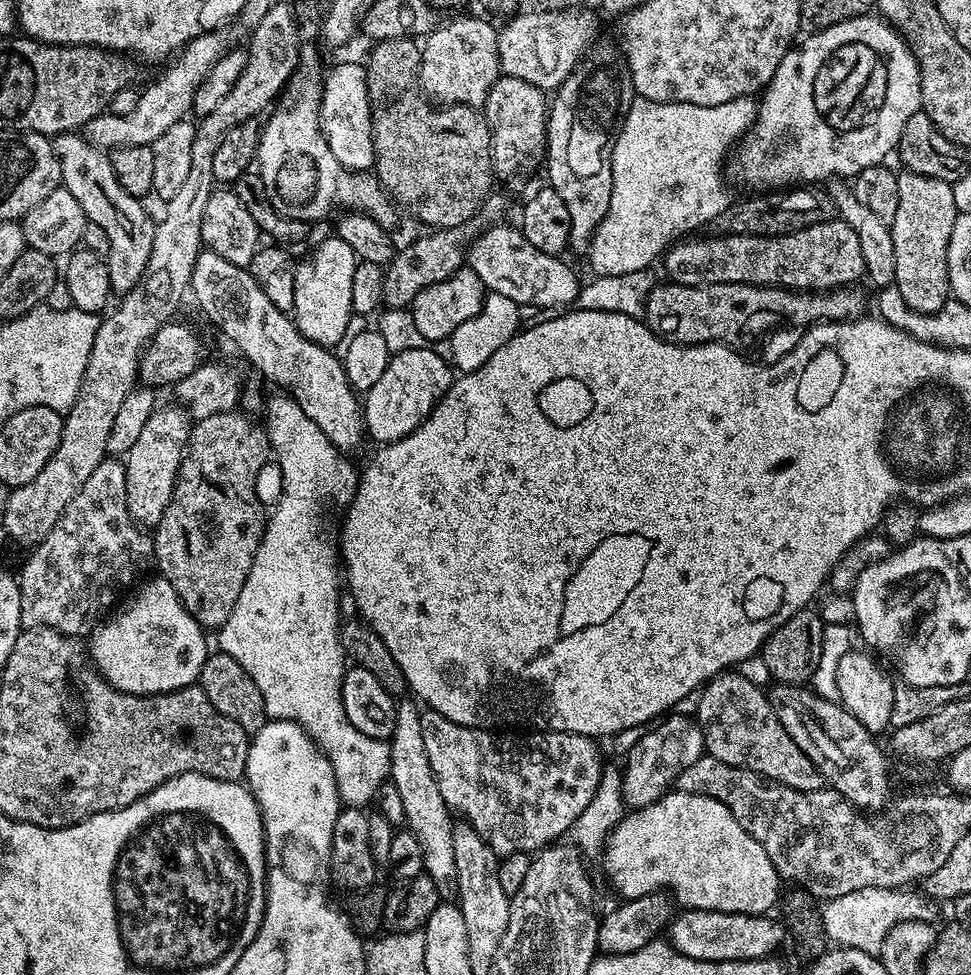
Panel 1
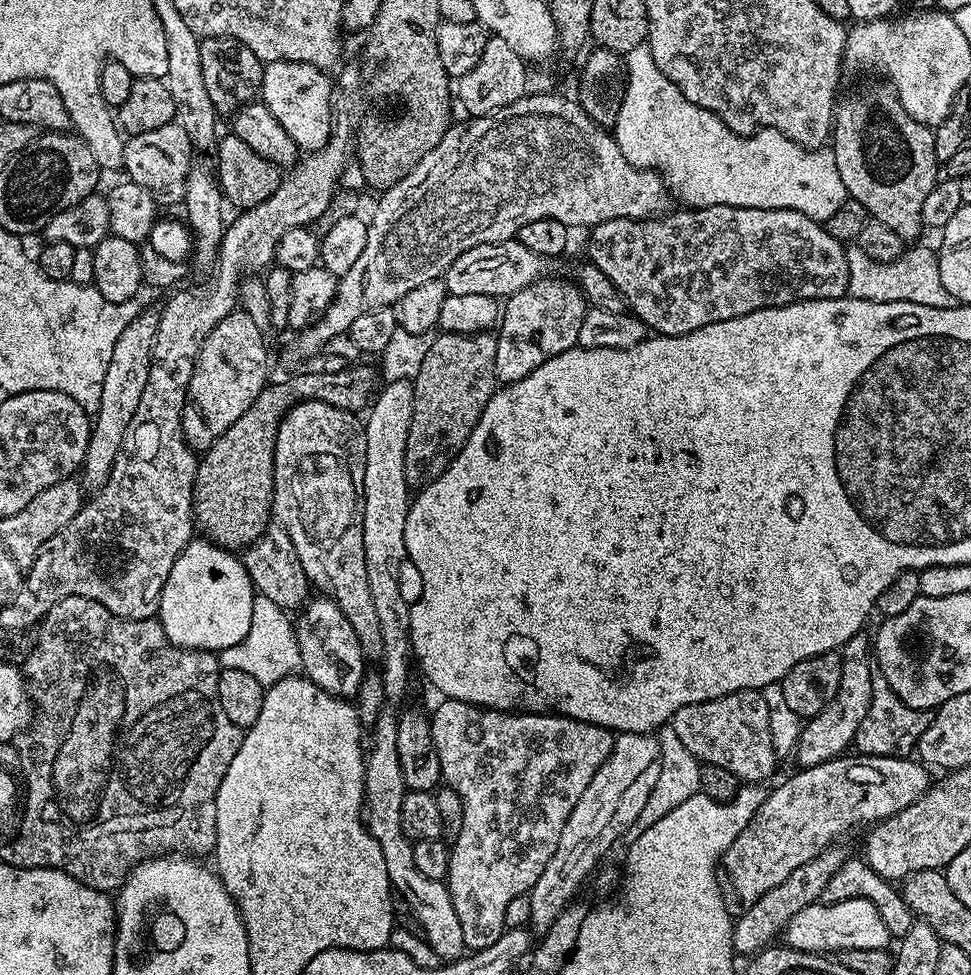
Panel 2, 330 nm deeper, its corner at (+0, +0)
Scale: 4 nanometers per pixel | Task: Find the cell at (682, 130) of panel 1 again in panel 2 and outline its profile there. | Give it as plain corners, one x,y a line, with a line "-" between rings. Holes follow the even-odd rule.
647,43
639,44
634,50
626,53
626,83
624,86
624,101
620,107
620,113
614,125
614,135
618,142
622,154
626,154
626,158
635,168
647,168
655,170
663,174
670,181
671,187
680,195
681,205
689,208
709,208
710,206
742,206
743,208
757,208
758,210
794,210
801,212
810,217
811,220
825,222
830,219
843,202
849,199
846,186
842,182
842,174
838,174
838,162
834,158
834,154
830,150
813,150
804,148
798,142
794,142
786,134
782,134
777,128
762,128
755,134
740,136
733,128
722,118
715,116
710,110
706,110
702,106
698,106
694,102
690,102
684,97
682,90
674,82
670,80
658,68
654,60
652,49

